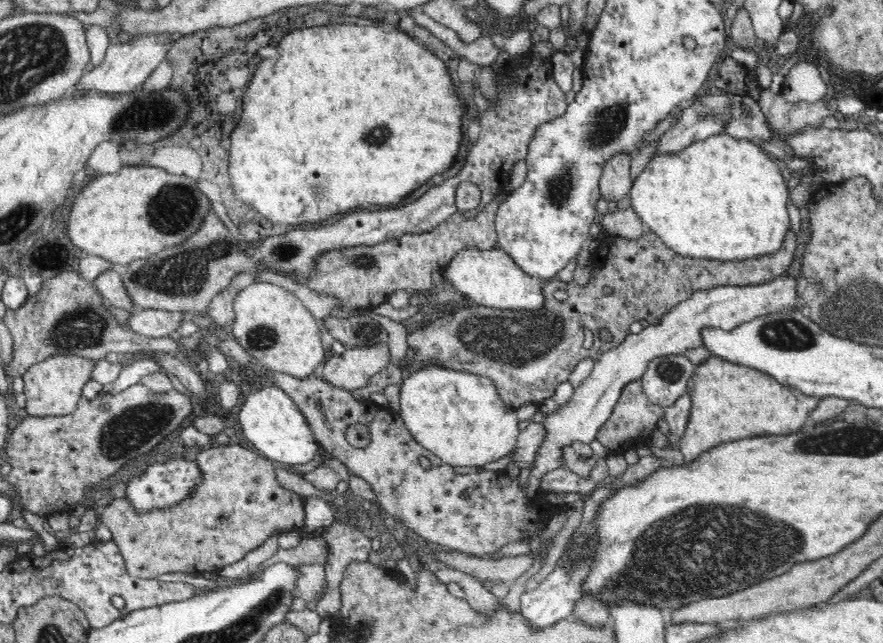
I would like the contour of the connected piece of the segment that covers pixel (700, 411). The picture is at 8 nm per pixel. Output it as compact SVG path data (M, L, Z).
M710 356L710 360L696 368L690 388L690 404L690 420L684 436L678 440L678 448L684 454L686 464L692 464L700 454L724 442L738 442L762 434L800 432L804 430L806 418L818 410L820 400L798 388L780 384L764 372Z

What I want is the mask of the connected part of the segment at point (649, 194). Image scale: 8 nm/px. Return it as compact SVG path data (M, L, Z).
M714 134L706 140L700 142L692 142L690 146L686 146L680 154L658 154L656 158L652 158L648 162L648 168L644 170L644 174L640 176L636 188L632 190L632 204L636 208L636 212L640 214L640 220L646 224L648 230L652 230L654 234L658 234L662 238L662 242L672 248L674 252L678 252L680 256L686 258L696 258L696 260L716 260L716 262L740 262L740 260L758 260L760 256L772 256L778 254L792 230L792 218L790 218L790 206L794 204L790 200L790 186L782 174L780 164L776 162L776 158L772 154L766 154L764 150L760 150L760 146L756 146L754 142L748 140L736 140L728 134Z

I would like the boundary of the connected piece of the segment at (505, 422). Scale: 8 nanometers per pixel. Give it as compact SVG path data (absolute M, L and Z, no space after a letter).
M426 370L414 374L402 390L404 426L414 440L450 466L482 468L514 452L520 436L518 412L500 396L496 386L476 374L458 370Z

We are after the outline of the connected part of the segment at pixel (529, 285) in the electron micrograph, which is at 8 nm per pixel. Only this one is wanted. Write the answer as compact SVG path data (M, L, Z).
M460 250L452 260L452 266L444 272L452 280L456 296L472 296L474 304L500 310L500 312L544 312L546 296L544 282L522 272L516 262L502 250Z

